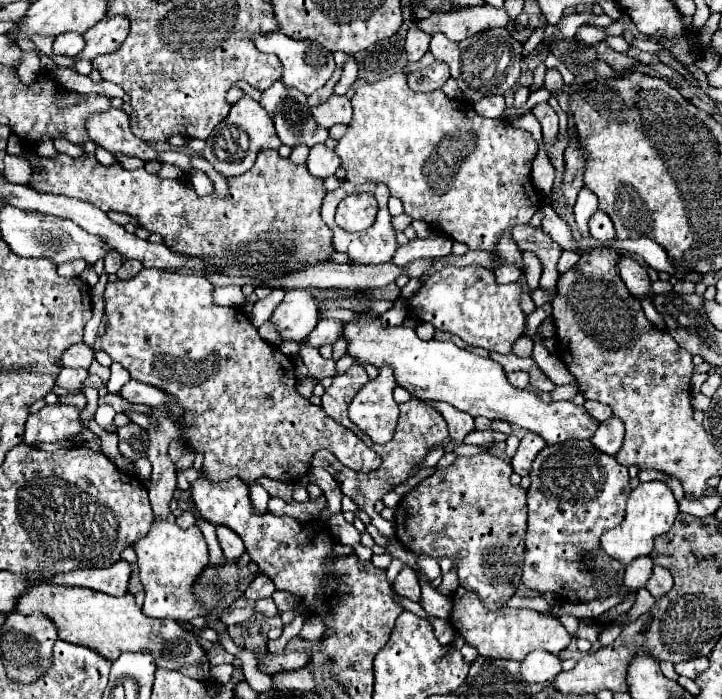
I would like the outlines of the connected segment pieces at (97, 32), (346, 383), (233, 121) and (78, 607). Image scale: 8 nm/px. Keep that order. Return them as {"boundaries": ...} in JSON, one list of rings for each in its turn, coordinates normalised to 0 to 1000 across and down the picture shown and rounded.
{"boundaries":[[[[158,23],[158,26],[139,29],[122,46],[116,46],[119,66],[116,66],[114,74],[105,77],[105,83],[130,86],[139,77],[158,74],[175,57],[177,40],[180,40],[180,31],[172,23]]],[[[490,521],[479,535],[465,538],[460,552],[452,555],[449,567],[446,567],[446,584],[449,589],[463,598],[465,604],[471,604],[474,609],[485,612],[488,618],[499,615],[493,612],[493,607],[488,607],[488,601],[482,598],[482,578],[488,575],[488,569],[493,567],[493,561],[510,546],[510,535],[501,524]]],[[[335,137],[319,157],[316,169],[296,183],[296,195],[288,197],[288,206],[280,223],[310,252],[332,252],[335,246],[346,243],[355,232],[355,220],[371,212],[388,212],[388,197],[382,195],[377,169],[366,155],[349,143],[346,137]]],[[[47,821],[42,824],[47,827],[47,838],[25,858],[22,873],[30,878],[61,878],[66,881],[78,898],[80,898],[80,910],[89,918],[97,921],[108,921],[108,924],[119,924],[125,930],[133,930],[139,938],[144,938],[147,944],[158,947],[169,933],[205,933],[211,938],[216,938],[216,953],[219,956],[230,956],[230,959],[244,959],[252,961],[269,973],[285,976],[291,970],[291,947],[285,941],[285,930],[277,924],[277,918],[271,916],[271,910],[260,901],[255,901],[244,887],[216,887],[208,881],[199,881],[194,867],[186,861],[183,850],[172,850],[172,853],[150,853],[141,847],[130,847],[122,841],[91,841],[91,838],[78,838],[69,833],[66,821]]]]}

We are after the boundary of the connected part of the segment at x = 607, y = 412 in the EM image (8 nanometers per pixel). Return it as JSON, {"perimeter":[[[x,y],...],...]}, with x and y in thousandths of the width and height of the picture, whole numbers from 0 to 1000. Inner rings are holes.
{"perimeter":[[[812,572],[809,584],[812,584],[812,589],[820,592],[828,604],[837,604],[837,601],[848,598],[848,587],[845,587],[842,581],[837,581],[837,578],[828,578],[828,575],[820,575],[820,572]]]}

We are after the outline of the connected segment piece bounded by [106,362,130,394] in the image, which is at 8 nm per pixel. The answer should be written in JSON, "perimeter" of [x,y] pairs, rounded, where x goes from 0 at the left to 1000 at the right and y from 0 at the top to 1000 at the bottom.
{"perimeter":[[[155,518],[152,529],[155,529],[155,535],[152,535],[152,544],[150,544],[147,555],[150,555],[152,564],[163,564],[166,555],[180,544],[180,535],[166,521],[161,521],[161,518]]]}

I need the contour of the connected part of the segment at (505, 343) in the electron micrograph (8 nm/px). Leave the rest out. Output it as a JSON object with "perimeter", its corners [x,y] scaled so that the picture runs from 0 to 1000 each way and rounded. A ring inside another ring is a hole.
{"perimeter":[[[659,378],[643,381],[643,383],[618,381],[587,403],[579,421],[573,421],[565,429],[565,438],[568,438],[568,449],[576,452],[579,458],[596,461],[607,472],[632,478],[651,495],[665,495],[665,498],[673,498],[676,504],[706,506],[709,492],[726,478],[726,461],[729,461],[729,449],[720,443],[720,418],[723,415],[717,406],[698,406],[698,409],[687,406],[681,386],[670,381],[659,381]]]}

